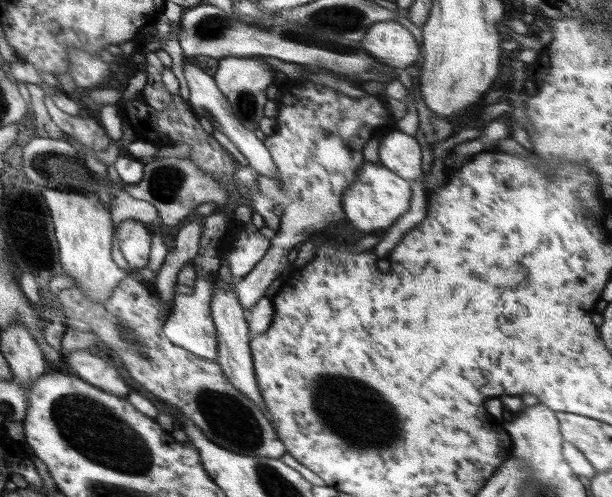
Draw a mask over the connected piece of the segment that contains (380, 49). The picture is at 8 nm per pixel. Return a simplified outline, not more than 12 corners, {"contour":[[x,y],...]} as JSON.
{"contour":[[395,21],[370,25],[359,43],[394,68],[422,58],[419,36]]}

